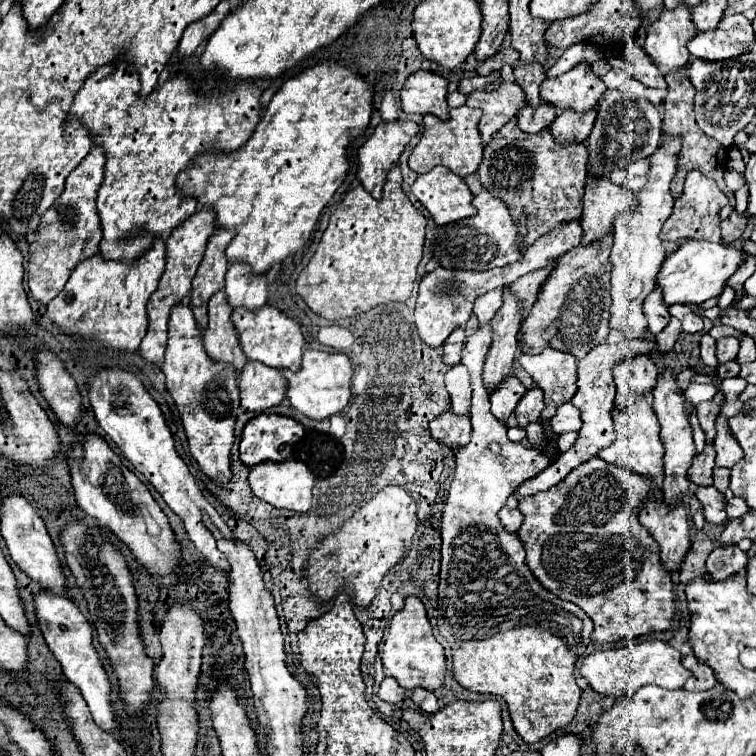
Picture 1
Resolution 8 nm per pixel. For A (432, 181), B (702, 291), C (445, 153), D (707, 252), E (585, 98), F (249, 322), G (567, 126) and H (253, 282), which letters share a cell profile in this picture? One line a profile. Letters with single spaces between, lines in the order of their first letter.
A
B D
C
E
F
G
H

